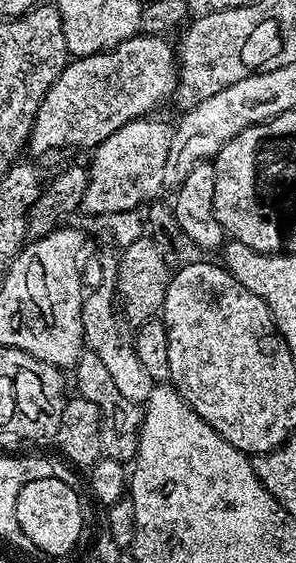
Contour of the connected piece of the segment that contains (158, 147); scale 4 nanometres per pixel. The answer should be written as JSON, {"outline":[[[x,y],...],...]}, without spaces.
{"outline":[[[152,116],[135,119],[119,127],[115,135],[107,135],[107,139],[92,150],[93,162],[87,165],[89,182],[81,200],[84,212],[108,215],[137,211],[162,196],[166,188],[163,171],[167,168],[167,155],[171,152],[174,126],[153,120]]]}

